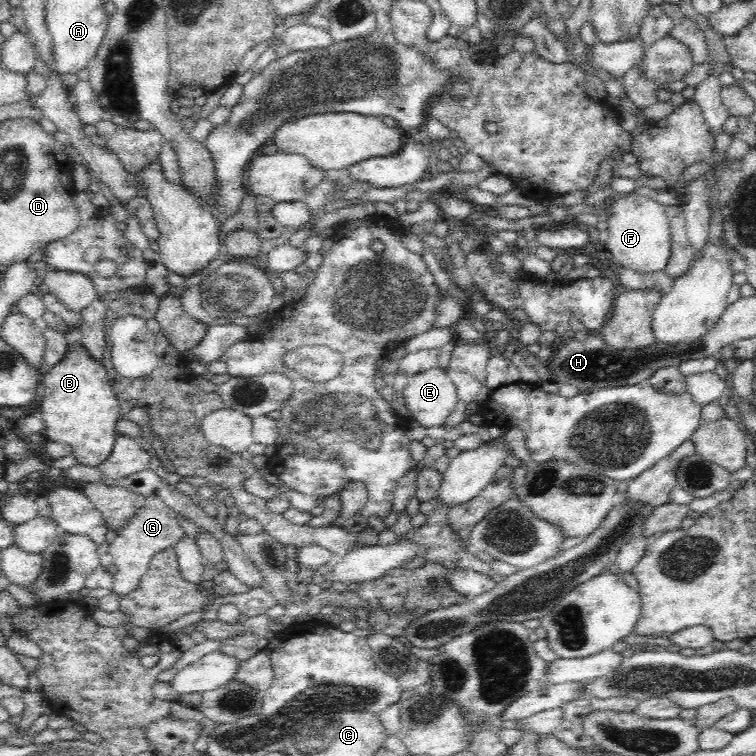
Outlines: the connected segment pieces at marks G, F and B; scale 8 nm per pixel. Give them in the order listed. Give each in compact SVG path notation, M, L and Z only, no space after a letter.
M157 497L145 499L144 506L136 511L130 522L117 530L118 536L109 544L108 552L112 556L112 563L116 566L113 574L113 592L122 598L130 594L146 574L152 558L166 548L174 548L180 540L184 540L186 532L178 523L178 513L165 505Z
M636 193L618 196L618 200L608 208L606 219L609 239L603 247L608 258L636 273L665 272L671 255L671 230L666 206Z
M72 343L66 356L44 372L41 389L44 400L40 408L47 441L70 446L80 465L98 467L103 464L116 443L116 423L122 403L113 391L106 367L94 360L79 343Z

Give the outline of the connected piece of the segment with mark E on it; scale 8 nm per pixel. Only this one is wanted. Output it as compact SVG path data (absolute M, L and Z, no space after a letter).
M440 367L408 379L403 398L412 418L428 429L443 426L459 401L450 373Z

